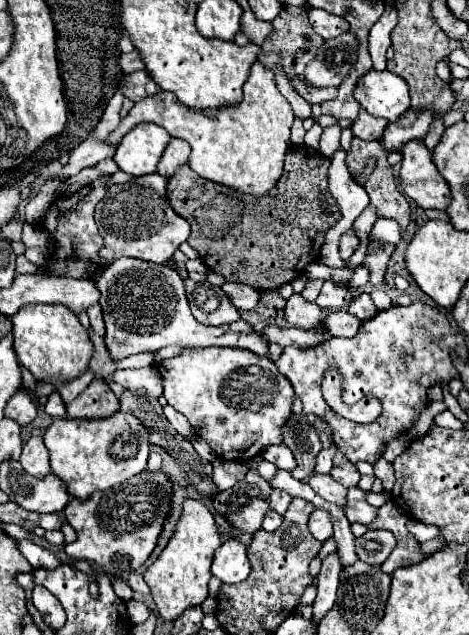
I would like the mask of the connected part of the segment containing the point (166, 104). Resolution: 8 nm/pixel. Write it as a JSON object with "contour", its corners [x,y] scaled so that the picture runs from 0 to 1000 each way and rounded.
{"contour":[[[544,99],[531,128],[518,137],[518,159],[505,169],[463,175],[407,175],[373,150],[339,143],[288,162],[288,169],[267,187],[258,187],[254,200],[228,216],[228,222],[254,225],[262,213],[292,194],[313,191],[352,197],[365,216],[394,219],[412,231],[403,260],[424,279],[484,291],[522,307],[561,310],[603,276],[603,250],[620,228],[616,203],[629,191],[629,181],[616,159],[595,146],[586,134],[586,115],[565,109],[557,99]]]}

